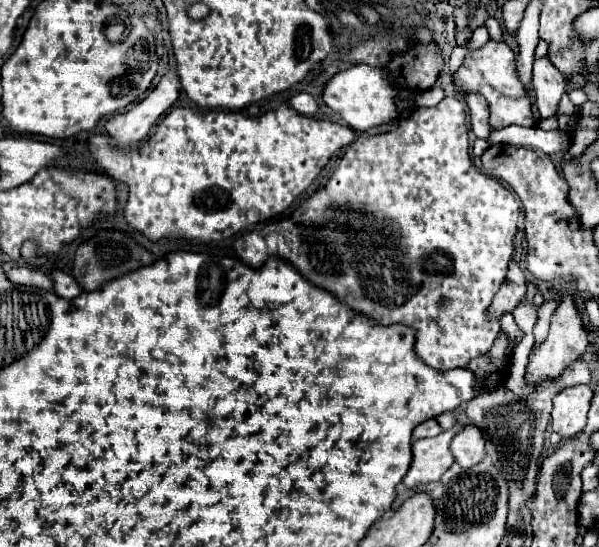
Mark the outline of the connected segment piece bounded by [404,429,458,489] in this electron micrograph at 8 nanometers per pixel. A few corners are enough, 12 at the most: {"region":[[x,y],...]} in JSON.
{"region":[[458,429],[412,443],[406,487],[438,481],[454,463]]}

